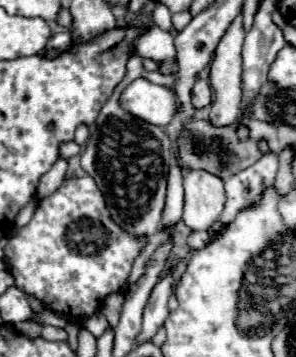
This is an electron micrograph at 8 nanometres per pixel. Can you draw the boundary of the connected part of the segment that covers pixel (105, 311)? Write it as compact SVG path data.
M111 294L111 296L105 298L105 304L103 304L103 308L101 308L101 314L107 318L107 322L109 322L113 328L115 328L117 322L119 322L123 300L125 300L123 296L115 296L115 294Z

